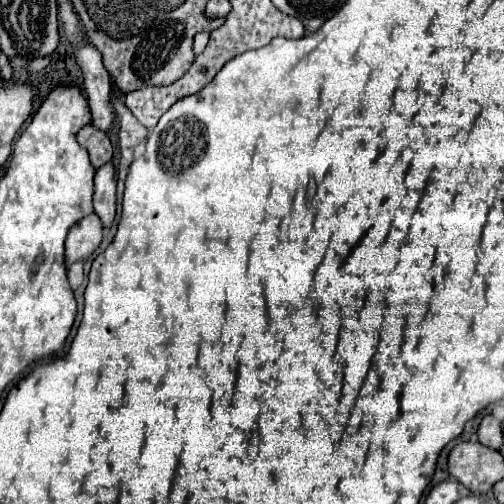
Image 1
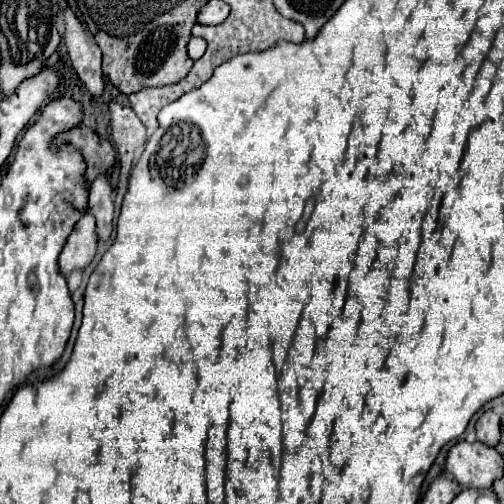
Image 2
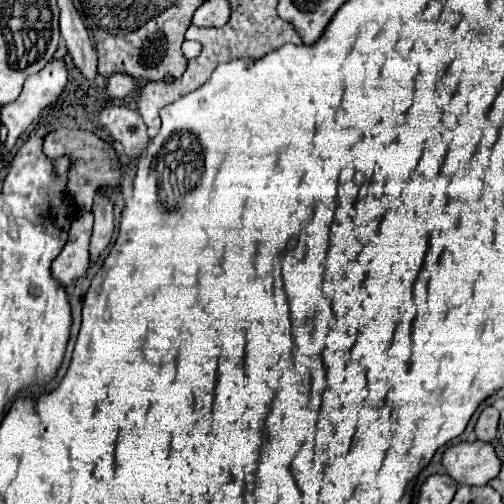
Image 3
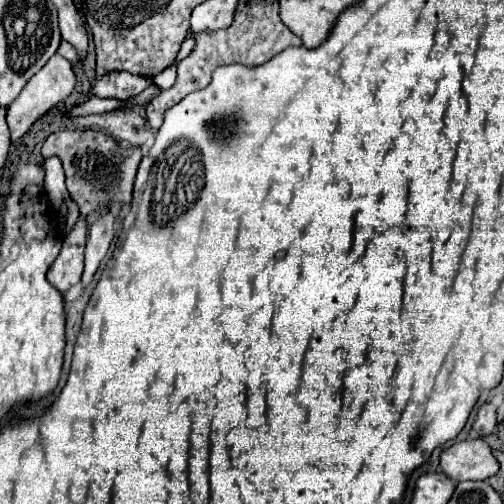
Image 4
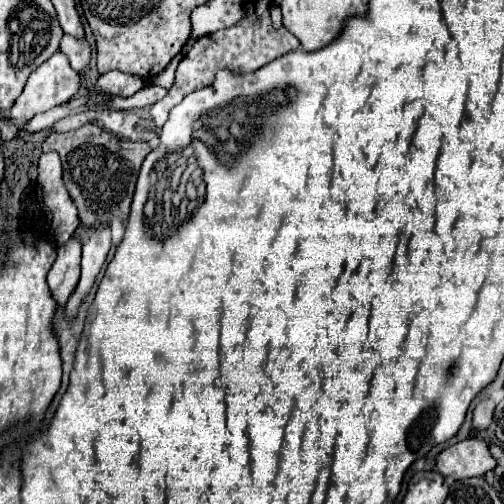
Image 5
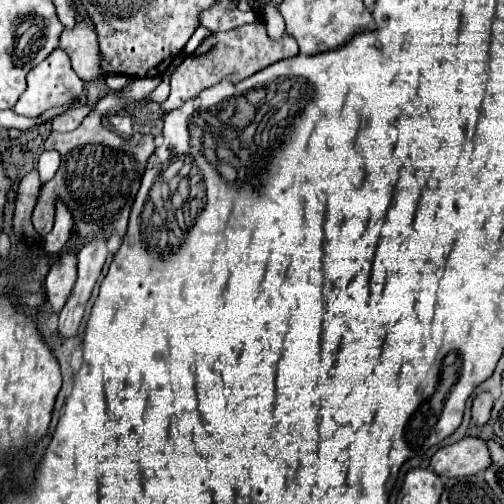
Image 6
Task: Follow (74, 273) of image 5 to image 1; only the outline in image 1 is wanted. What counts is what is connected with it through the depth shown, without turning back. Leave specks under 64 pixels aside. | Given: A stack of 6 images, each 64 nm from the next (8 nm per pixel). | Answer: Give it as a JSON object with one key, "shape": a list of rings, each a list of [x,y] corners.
{"shape":[[[96,214],[76,222],[66,238],[66,266],[86,260],[102,242],[102,224]]]}

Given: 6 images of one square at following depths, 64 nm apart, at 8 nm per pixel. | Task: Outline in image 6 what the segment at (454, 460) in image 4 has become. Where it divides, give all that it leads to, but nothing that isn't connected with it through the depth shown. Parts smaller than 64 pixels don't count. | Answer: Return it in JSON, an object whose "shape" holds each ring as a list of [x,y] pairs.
{"shape":[[[466,436],[460,442],[440,448],[432,456],[430,464],[438,476],[448,476],[448,478],[472,476],[488,468],[490,452],[482,438]]]}

